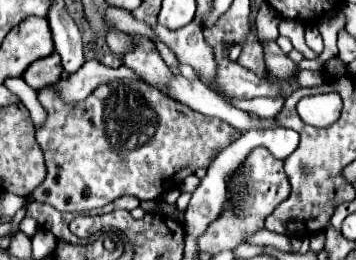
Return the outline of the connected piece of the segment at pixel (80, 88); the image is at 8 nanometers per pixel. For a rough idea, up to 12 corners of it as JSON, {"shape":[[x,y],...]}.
{"shape":[[86,61],[80,71],[60,77],[64,101],[82,101],[98,85],[118,77],[138,79],[126,69]]}

